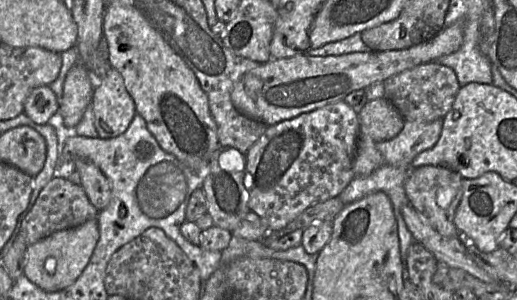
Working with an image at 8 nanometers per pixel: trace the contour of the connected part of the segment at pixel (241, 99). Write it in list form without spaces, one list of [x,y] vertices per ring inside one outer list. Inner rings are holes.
[[[457,21],[445,26],[430,40],[403,49],[353,52],[342,55],[313,56],[307,53],[271,58],[246,72],[231,92],[233,105],[244,115],[267,125],[292,119],[302,113],[343,100],[350,92],[421,64],[435,62],[460,49],[464,24]]]

